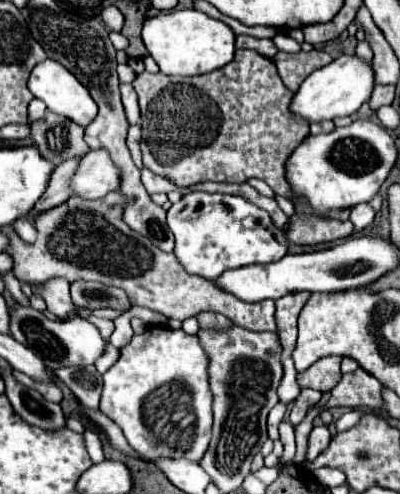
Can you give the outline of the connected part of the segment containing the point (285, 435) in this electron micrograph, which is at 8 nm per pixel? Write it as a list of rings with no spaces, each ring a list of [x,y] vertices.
[[[283,421],[279,426],[279,436],[284,446],[280,461],[289,461],[294,457],[296,451],[294,427]]]

